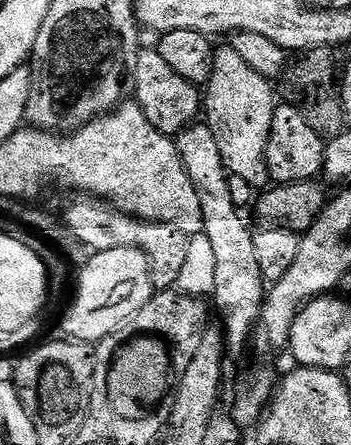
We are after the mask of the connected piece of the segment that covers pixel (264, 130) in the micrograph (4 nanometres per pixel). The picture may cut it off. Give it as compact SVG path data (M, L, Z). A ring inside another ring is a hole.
M224 44L221 50L219 47L214 53L212 72L202 98L206 125L218 140L218 149L222 151L222 160L229 175L233 179L241 178L256 192L263 191L270 182L266 144L270 140L270 128L274 124L274 112L278 105L278 94L272 91L272 86L269 79L258 76L258 72L242 60L240 53L234 52L231 44Z

